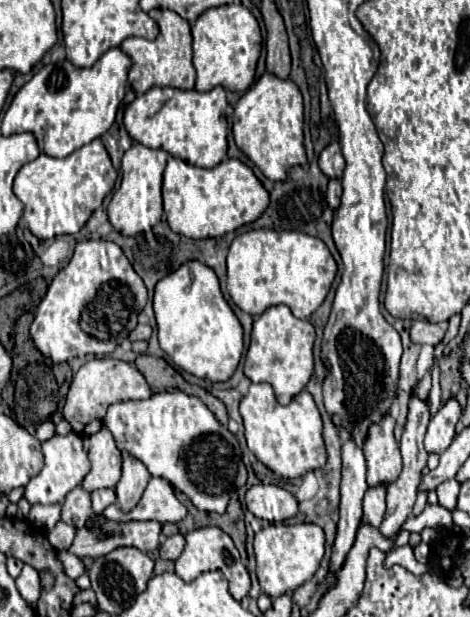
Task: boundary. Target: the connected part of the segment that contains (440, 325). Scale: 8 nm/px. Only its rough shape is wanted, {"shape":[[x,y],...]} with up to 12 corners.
{"shape":[[414,320],[412,342],[436,346],[448,322]]}

